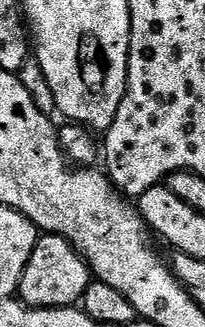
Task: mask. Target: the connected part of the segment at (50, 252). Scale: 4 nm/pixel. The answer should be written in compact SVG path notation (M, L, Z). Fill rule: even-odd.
M43 234L38 237L29 262L25 266L24 274L21 275L17 296L29 308L73 308L82 301L85 290L92 282L90 264L69 241L62 240L60 236Z

